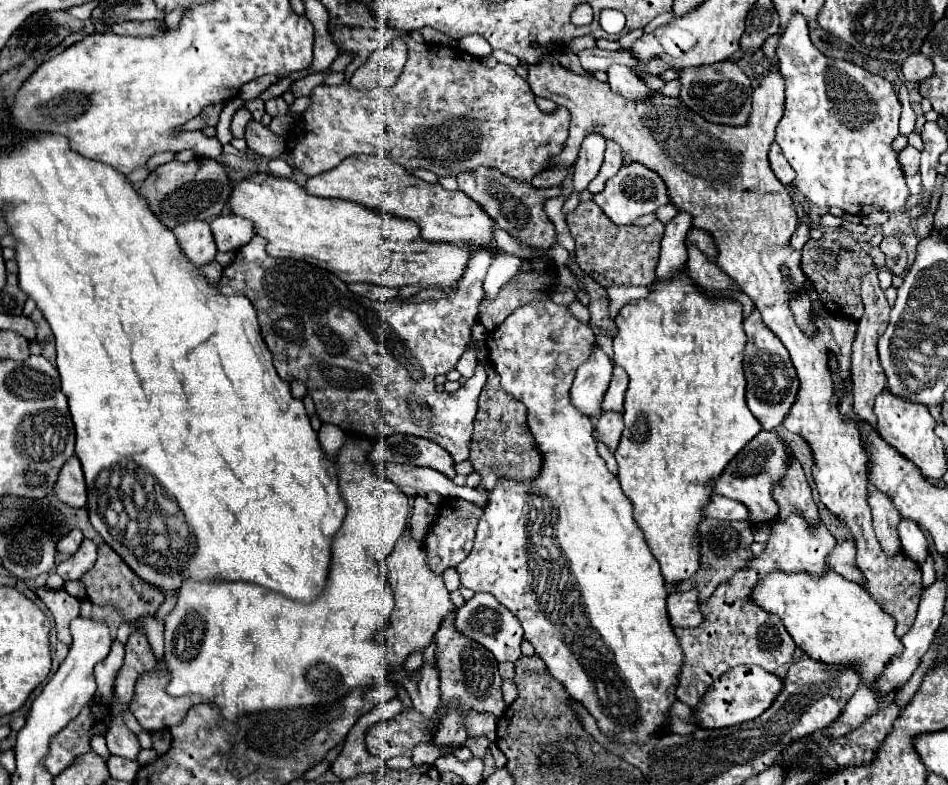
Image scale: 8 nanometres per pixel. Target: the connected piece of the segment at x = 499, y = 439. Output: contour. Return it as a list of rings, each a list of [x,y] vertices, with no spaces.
[[[470,340],[468,346],[476,346],[476,358],[486,368],[488,380],[484,384],[484,390],[478,398],[478,414],[474,420],[474,434],[472,434],[472,446],[470,446],[470,460],[474,470],[482,476],[482,482],[478,486],[478,492],[488,494],[496,480],[500,476],[514,478],[514,480],[532,480],[540,472],[540,454],[536,452],[534,438],[526,424],[526,408],[516,398],[510,398],[508,392],[500,388],[500,376],[496,374],[490,360],[486,360],[486,344],[478,340]]]

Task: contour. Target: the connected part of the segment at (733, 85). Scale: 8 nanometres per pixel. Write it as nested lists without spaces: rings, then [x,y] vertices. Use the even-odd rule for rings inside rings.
[[[724,60],[712,66],[682,68],[680,80],[682,80],[680,100],[688,108],[704,116],[708,122],[730,124],[730,126],[744,126],[748,122],[750,104],[752,104],[752,86],[750,86],[750,78],[734,62]]]

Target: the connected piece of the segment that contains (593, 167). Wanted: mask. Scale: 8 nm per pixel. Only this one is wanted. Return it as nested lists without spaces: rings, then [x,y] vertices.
[[[588,134],[582,142],[578,160],[574,164],[574,192],[586,190],[586,186],[596,178],[604,160],[606,140],[600,134]]]

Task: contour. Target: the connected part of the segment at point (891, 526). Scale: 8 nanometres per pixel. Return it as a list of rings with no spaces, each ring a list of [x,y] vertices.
[[[868,484],[868,506],[872,510],[872,526],[876,532],[878,542],[882,544],[884,552],[888,556],[896,556],[902,552],[902,544],[898,538],[898,522],[900,522],[900,512],[896,506],[892,506],[892,498],[878,490],[876,486]]]

